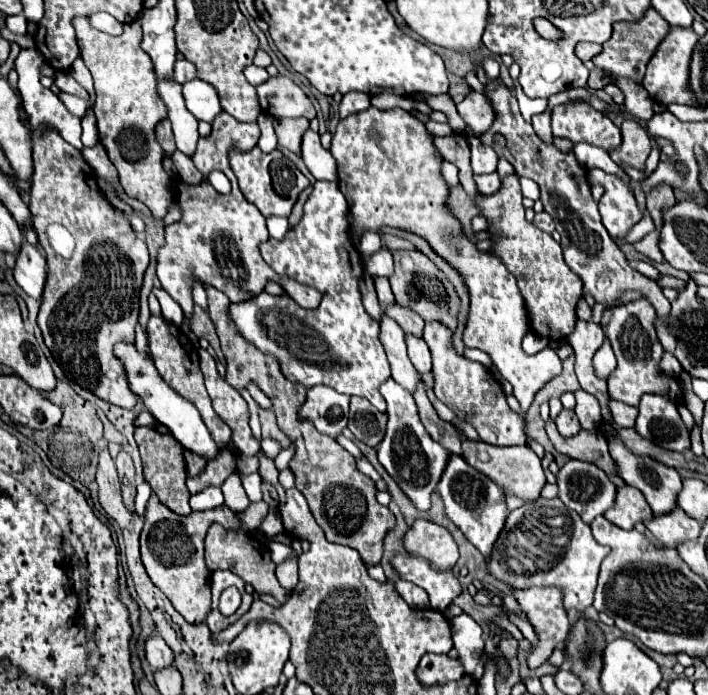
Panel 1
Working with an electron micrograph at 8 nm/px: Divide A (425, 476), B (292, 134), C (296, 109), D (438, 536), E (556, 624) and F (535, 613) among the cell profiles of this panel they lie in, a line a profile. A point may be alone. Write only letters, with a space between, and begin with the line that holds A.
A
B
C
D
E F

